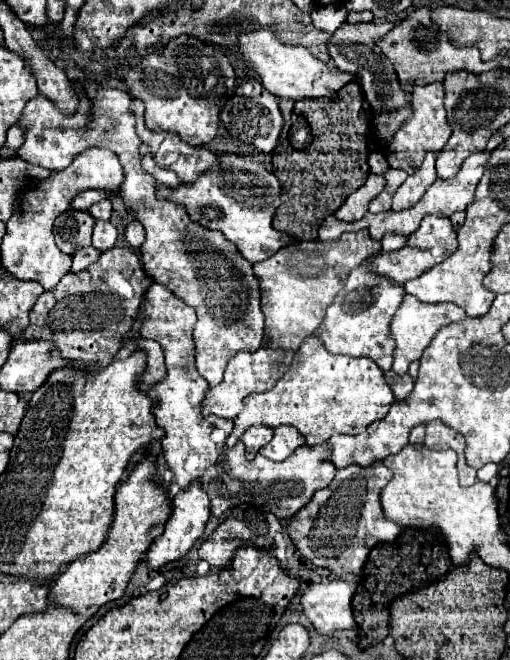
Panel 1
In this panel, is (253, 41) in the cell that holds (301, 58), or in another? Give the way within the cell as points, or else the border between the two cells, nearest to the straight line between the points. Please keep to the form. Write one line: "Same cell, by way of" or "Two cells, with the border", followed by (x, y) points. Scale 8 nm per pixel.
Same cell, by way of (276, 47)

